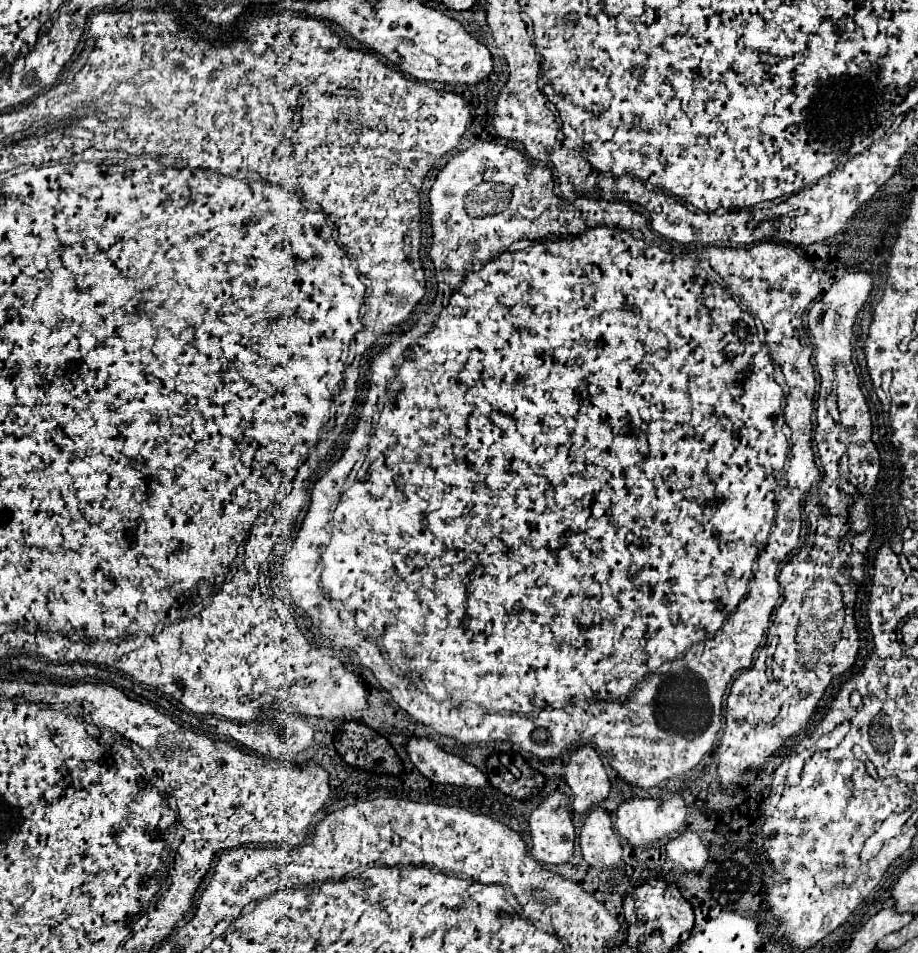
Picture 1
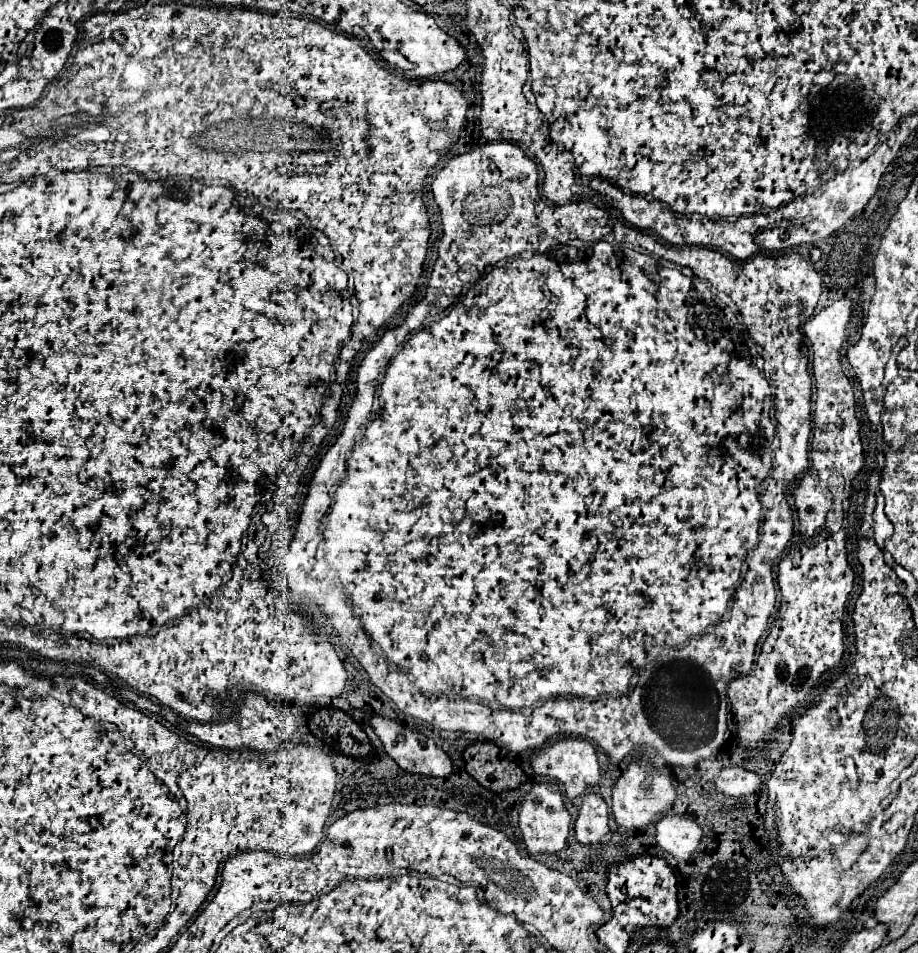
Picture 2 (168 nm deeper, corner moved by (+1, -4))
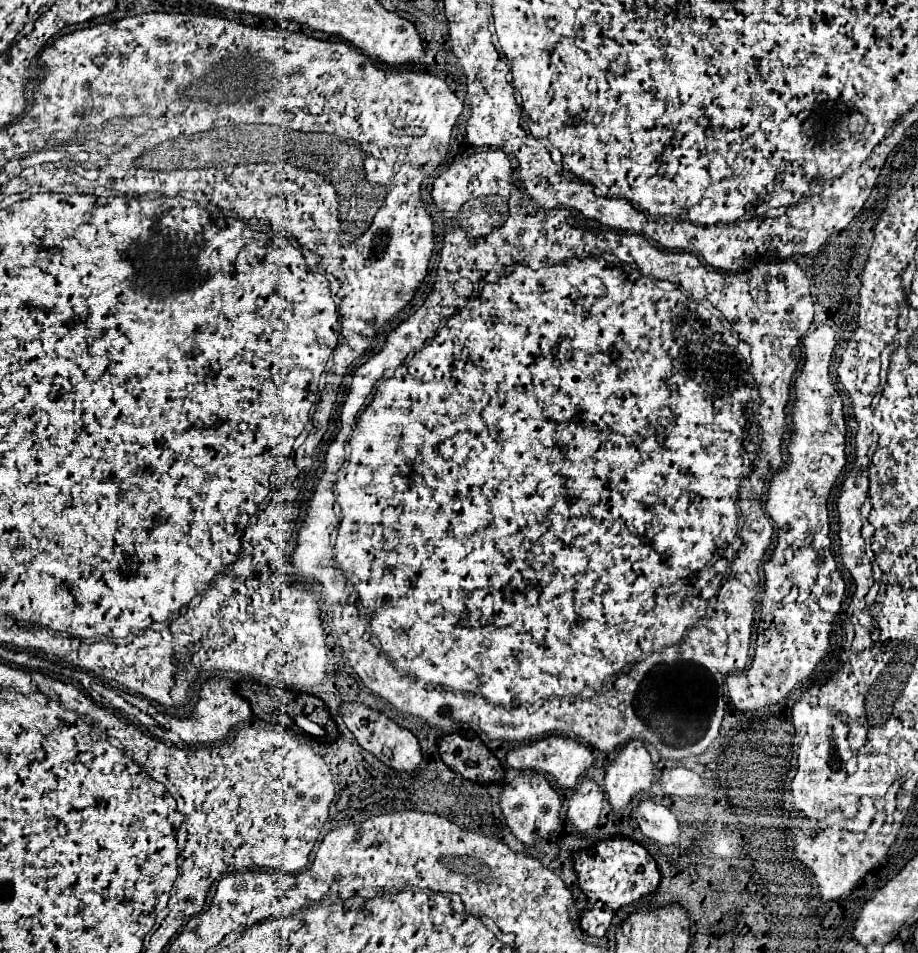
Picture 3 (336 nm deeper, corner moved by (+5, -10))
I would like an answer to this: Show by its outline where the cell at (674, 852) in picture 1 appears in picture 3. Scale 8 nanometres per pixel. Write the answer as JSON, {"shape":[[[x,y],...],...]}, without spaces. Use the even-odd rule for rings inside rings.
{"shape":[[[642,799],[636,809],[636,821],[640,831],[654,839],[652,833],[656,833],[656,841],[664,845],[672,845],[680,837],[680,825],[670,809],[666,809],[662,803],[656,803],[652,799]]]}

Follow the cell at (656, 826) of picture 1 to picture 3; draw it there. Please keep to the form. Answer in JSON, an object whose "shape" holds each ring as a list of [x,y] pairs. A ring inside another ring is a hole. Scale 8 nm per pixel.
{"shape":[[[634,739],[628,741],[616,759],[606,767],[604,791],[614,811],[626,809],[632,803],[632,797],[650,789],[654,783],[654,767],[650,753],[644,743]]]}

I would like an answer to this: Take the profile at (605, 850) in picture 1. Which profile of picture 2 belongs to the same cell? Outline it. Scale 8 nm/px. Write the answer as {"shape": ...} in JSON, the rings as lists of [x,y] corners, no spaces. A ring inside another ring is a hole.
{"shape":[[[590,793],[584,797],[578,819],[574,823],[574,831],[580,845],[600,845],[602,837],[610,833],[608,807],[600,795]]]}

